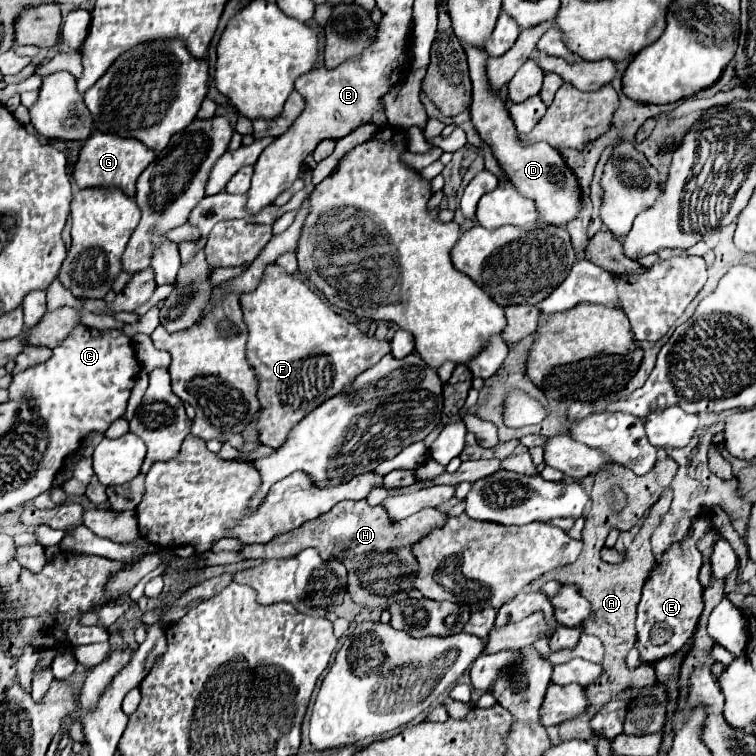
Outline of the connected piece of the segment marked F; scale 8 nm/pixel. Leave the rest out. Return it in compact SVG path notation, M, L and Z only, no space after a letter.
M269 264L255 292L239 296L247 324L247 362L259 380L261 412L255 422L259 442L279 448L289 430L315 406L343 392L355 376L391 352L387 340L369 338L355 324L333 312L303 280Z

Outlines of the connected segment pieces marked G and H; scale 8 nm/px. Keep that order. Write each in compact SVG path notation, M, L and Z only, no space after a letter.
M95 130L79 152L79 160L73 168L73 178L79 188L117 186L127 196L135 196L135 180L153 160L155 160L155 152L151 152L151 148L147 148L145 144L139 144L139 140L107 136L105 132Z
M365 500L359 502L339 502L329 512L317 516L315 520L305 522L303 526L285 532L283 536L275 536L267 544L245 546L241 554L245 558L291 558L303 552L305 548L317 548L323 558L337 558L349 570L349 594L357 604L367 608L385 610L387 598L407 598L409 590L413 590L413 576L409 570L415 570L415 556L411 554L411 544L431 532L431 528L443 524L447 516L435 508L427 508L427 512L419 512L401 522L391 522L383 506L367 506Z

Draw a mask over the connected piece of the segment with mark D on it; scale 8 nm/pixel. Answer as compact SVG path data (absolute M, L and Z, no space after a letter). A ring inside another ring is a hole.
M461 42L467 54L467 64L469 64L469 74L473 82L473 102L471 102L471 120L481 136L481 140L493 150L497 162L505 170L507 178L511 184L527 198L535 200L535 206L539 214L543 216L545 222L565 226L575 214L581 210L581 192L579 192L579 182L575 174L567 168L565 160L561 154L551 148L547 142L537 142L531 146L521 144L519 134L515 132L515 124L511 124L511 116L507 116L507 106L505 100L491 92L487 88L487 72L483 72L483 64L487 64L489 54L483 48L467 48L467 44Z

